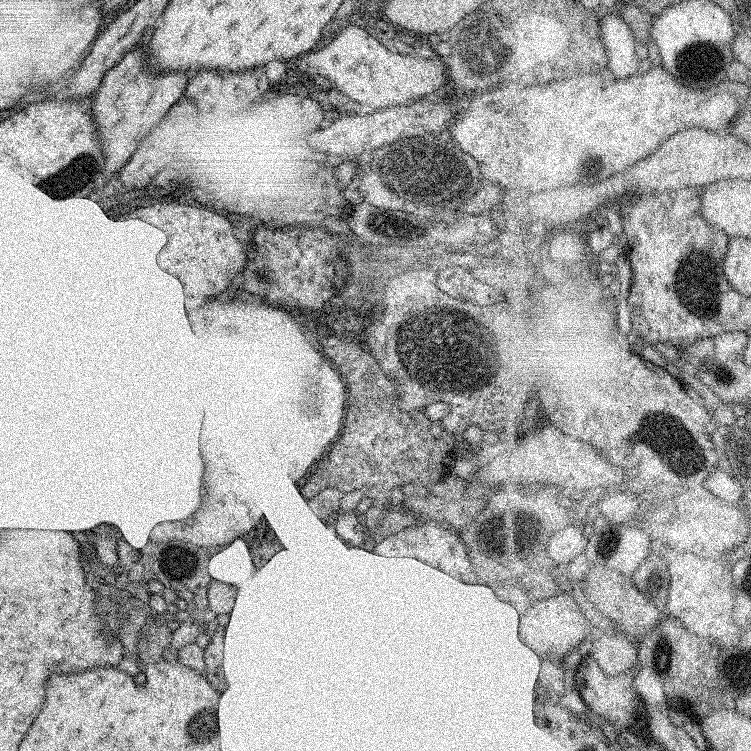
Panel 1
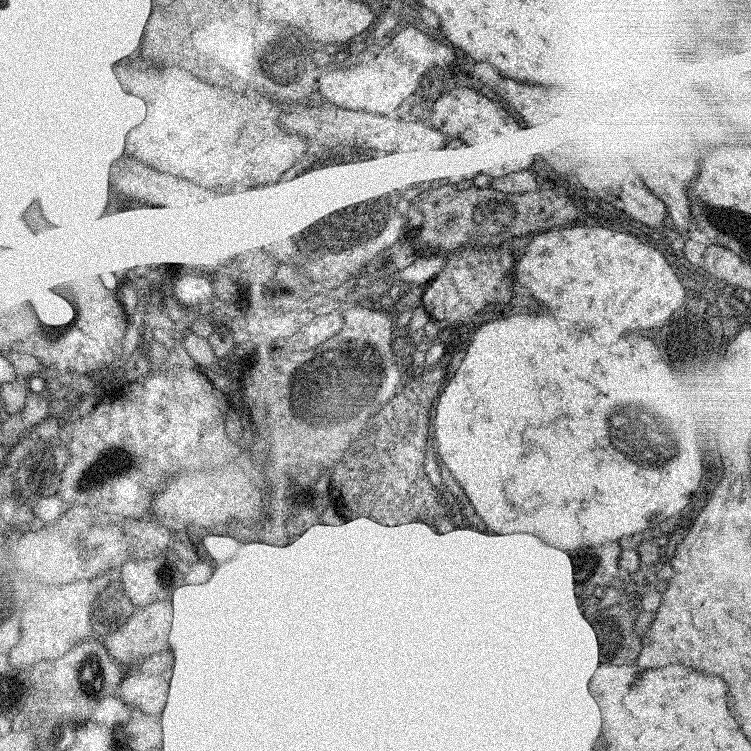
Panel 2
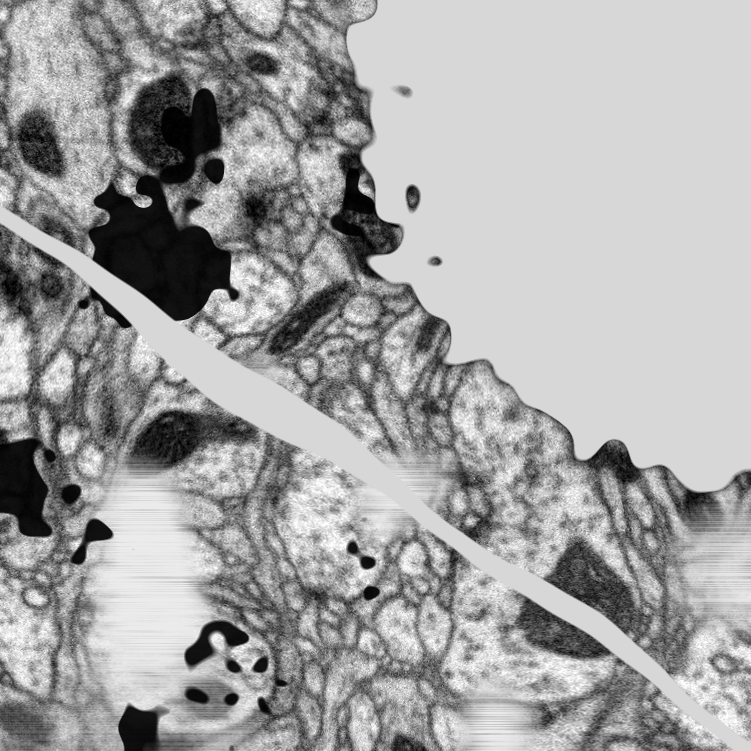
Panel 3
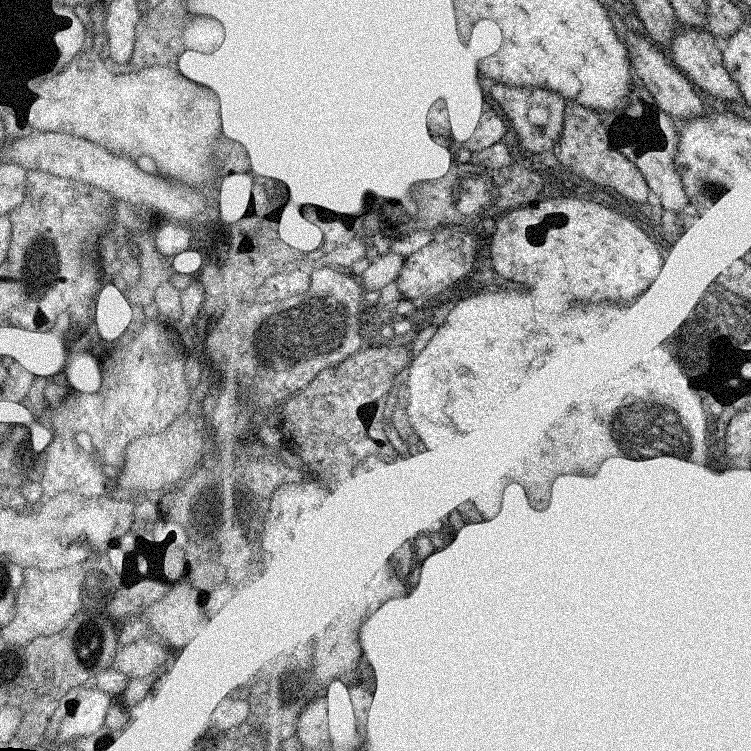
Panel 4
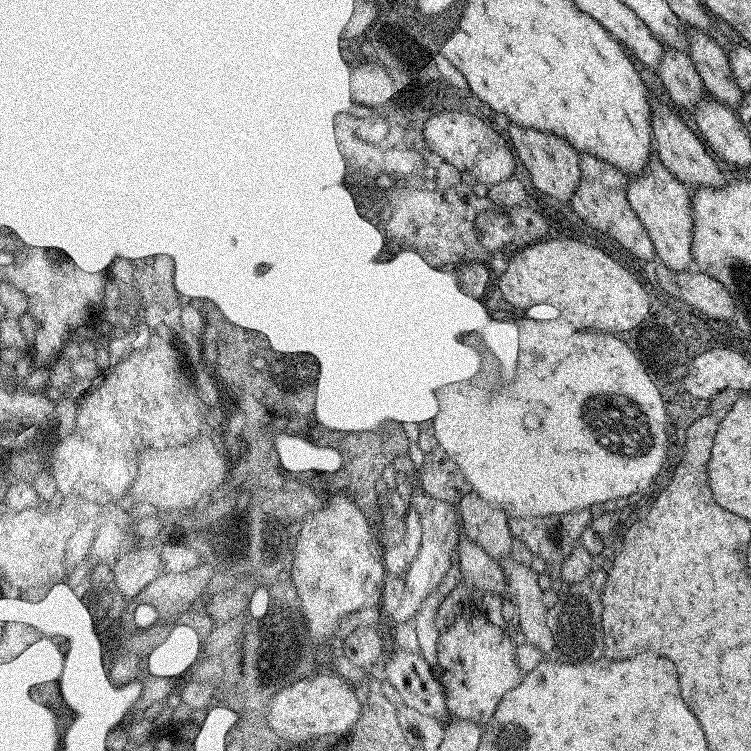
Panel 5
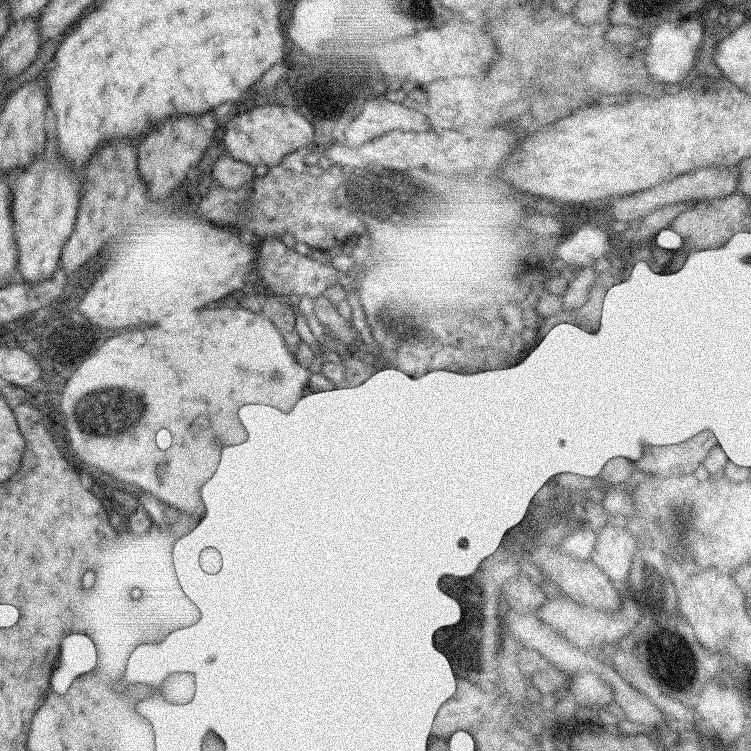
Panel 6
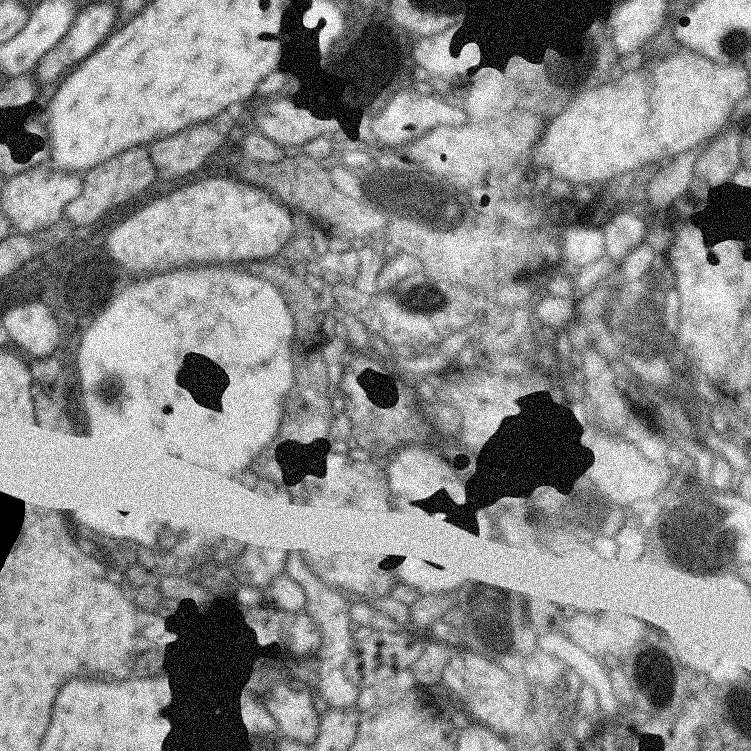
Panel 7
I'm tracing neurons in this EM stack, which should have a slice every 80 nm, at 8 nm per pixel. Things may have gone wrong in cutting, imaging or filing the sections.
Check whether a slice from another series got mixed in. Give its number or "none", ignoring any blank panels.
3

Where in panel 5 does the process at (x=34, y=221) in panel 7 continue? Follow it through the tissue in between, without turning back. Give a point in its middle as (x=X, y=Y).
(x=666, y=209)

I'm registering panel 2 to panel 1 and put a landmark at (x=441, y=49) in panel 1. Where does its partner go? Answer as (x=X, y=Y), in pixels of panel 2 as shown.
(x=327, y=55)

